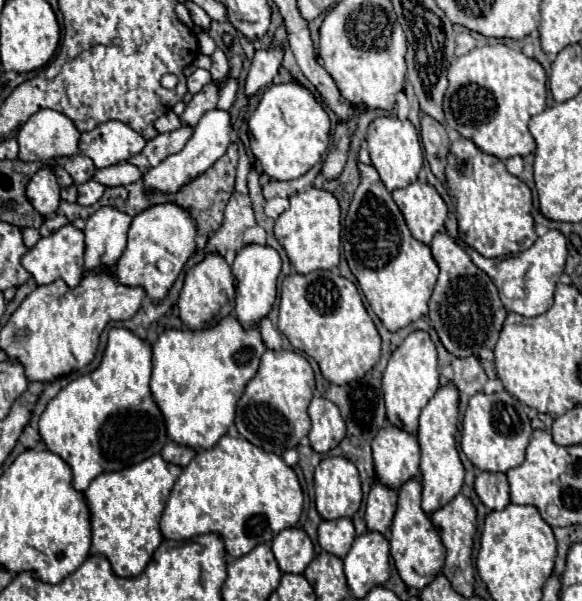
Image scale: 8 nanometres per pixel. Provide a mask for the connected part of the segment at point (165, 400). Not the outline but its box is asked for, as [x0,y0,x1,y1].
[150,316,266,448]

